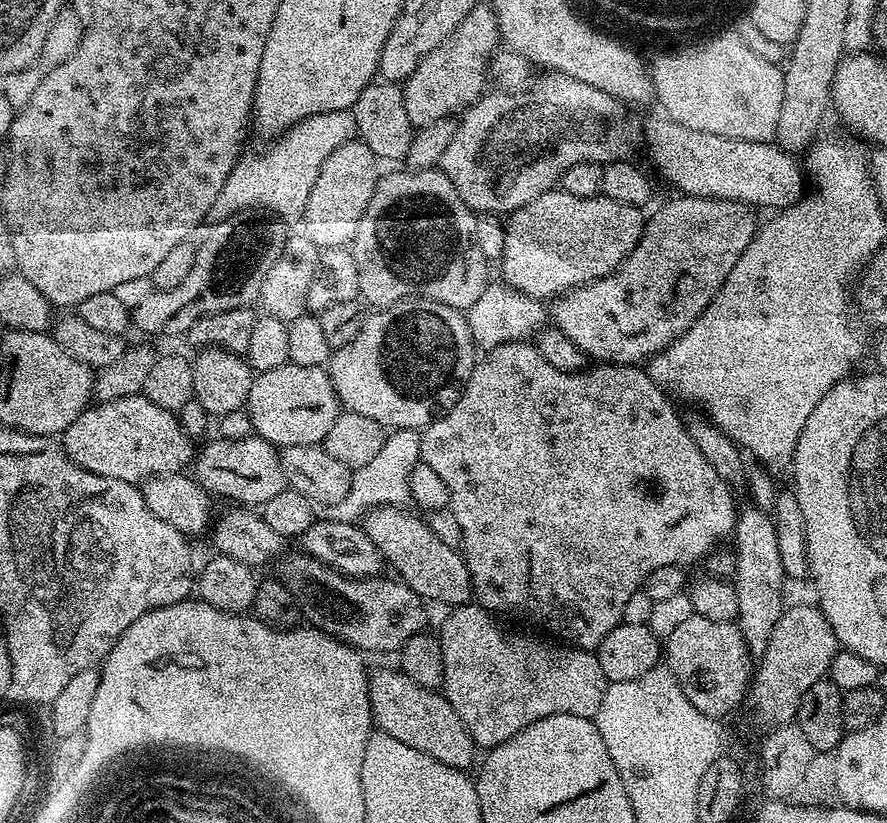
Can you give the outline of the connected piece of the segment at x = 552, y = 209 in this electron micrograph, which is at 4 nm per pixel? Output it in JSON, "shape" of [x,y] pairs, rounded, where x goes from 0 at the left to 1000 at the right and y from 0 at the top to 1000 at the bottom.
{"shape":[[[630,231],[612,233],[607,241],[602,241],[602,245],[589,250],[572,264],[568,275],[568,310],[561,317],[561,324],[568,329],[567,344],[603,365],[617,366],[626,362],[651,350],[653,345],[663,345],[666,340],[691,330],[715,304],[726,282],[727,271],[728,262],[723,254],[701,250],[701,245],[685,243],[679,237],[647,241],[647,236]]]}

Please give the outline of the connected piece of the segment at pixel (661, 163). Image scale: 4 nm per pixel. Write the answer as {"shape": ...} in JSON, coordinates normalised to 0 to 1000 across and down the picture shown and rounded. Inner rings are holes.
{"shape":[[[752,143],[733,147],[726,165],[731,169],[731,190],[749,213],[750,221],[759,224],[763,228],[761,232],[772,238],[832,243],[853,254],[883,255],[908,237],[909,214],[899,191],[880,183],[874,174],[841,173],[809,163],[780,160]]]}

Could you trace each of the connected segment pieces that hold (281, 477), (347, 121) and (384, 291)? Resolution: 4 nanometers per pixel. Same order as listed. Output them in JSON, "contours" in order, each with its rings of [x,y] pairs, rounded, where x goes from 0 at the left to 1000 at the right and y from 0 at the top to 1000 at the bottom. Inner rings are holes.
{"contours":[[[[283,529],[272,535],[255,535],[244,532],[240,539],[234,539],[230,546],[222,548],[219,554],[219,563],[214,569],[215,577],[227,588],[227,591],[240,600],[242,604],[254,603],[255,606],[262,608],[266,612],[275,615],[295,615],[304,605],[309,605],[324,592],[324,583],[320,576],[320,567],[316,560],[316,549],[312,541],[306,539],[302,535],[297,535],[294,530]]],[[[396,135],[354,139],[330,151],[298,191],[276,188],[266,196],[259,216],[255,216],[255,226],[250,226],[250,236],[246,236],[241,250],[237,250],[234,267],[247,270],[259,265],[263,258],[292,253],[317,265],[337,264],[345,250],[345,241],[349,241],[354,216],[359,216],[363,207],[363,197],[368,197],[381,177],[402,165],[401,142]]],[[[495,203],[454,208],[430,213],[425,217],[417,250],[413,250],[413,260],[408,260],[408,270],[404,270],[404,284],[397,290],[395,300],[399,318],[404,318],[406,360],[416,371],[424,369],[419,372],[425,375],[437,374],[461,362],[498,367],[520,377],[530,375],[552,344],[552,317],[537,298],[538,259],[525,250],[512,221],[507,221]]]]}

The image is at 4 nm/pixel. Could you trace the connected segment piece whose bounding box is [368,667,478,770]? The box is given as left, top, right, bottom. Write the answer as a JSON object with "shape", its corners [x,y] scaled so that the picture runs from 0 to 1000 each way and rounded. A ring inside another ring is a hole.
{"shape":[[[419,812],[415,823],[415,847],[419,859],[419,877],[427,888],[458,902],[476,916],[485,916],[494,926],[508,933],[531,934],[538,922],[539,906],[532,900],[521,872],[493,837],[471,834],[457,817],[442,812]]]}

